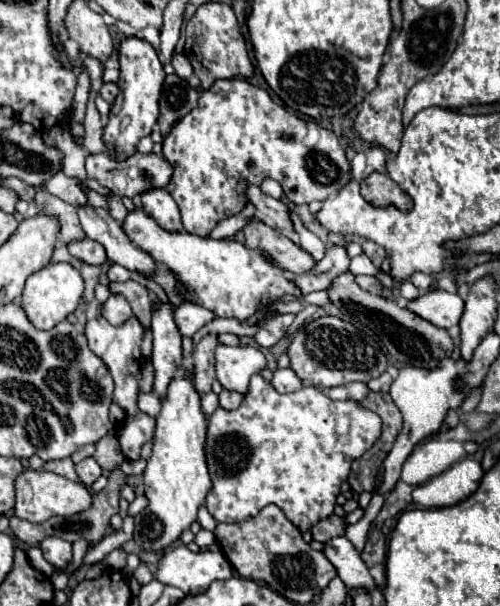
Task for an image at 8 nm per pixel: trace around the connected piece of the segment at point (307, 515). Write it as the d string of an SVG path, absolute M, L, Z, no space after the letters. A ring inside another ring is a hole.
M254 375L254 377L250 379L250 387L248 387L248 393L246 393L246 397L244 397L244 403L242 403L238 409L226 411L226 409L218 407L218 409L208 417L208 433L206 433L206 447L204 447L204 449L206 449L206 463L208 463L208 471L210 471L210 477L212 477L212 485L214 485L214 487L212 487L212 491L208 493L208 497L206 497L206 507L208 507L210 515L212 515L216 521L220 521L220 523L238 523L238 521L246 521L246 519L250 519L250 517L256 517L262 507L274 503L274 505L278 505L278 507L286 513L288 521L290 521L296 529L300 529L302 533L304 533L304 531L310 531L318 521L322 521L322 519L326 519L328 515L332 515L334 505L336 505L336 497L338 497L338 493L340 493L340 485L348 479L352 461L358 459L360 455L364 455L364 453L376 443L376 439L380 437L380 433L382 433L382 419L380 419L376 413L372 413L372 411L364 409L362 405L358 405L356 401L332 401L332 399L330 399L328 395L324 395L318 387L306 387L306 385L304 385L300 391L296 391L296 393L286 393L286 395L282 395L282 393L278 393L278 391L272 387L272 383L266 381L262 375Z

